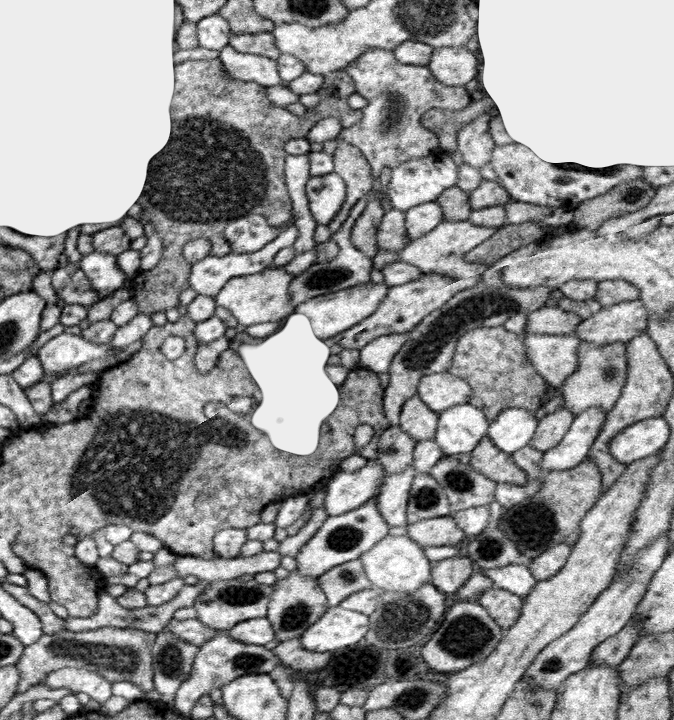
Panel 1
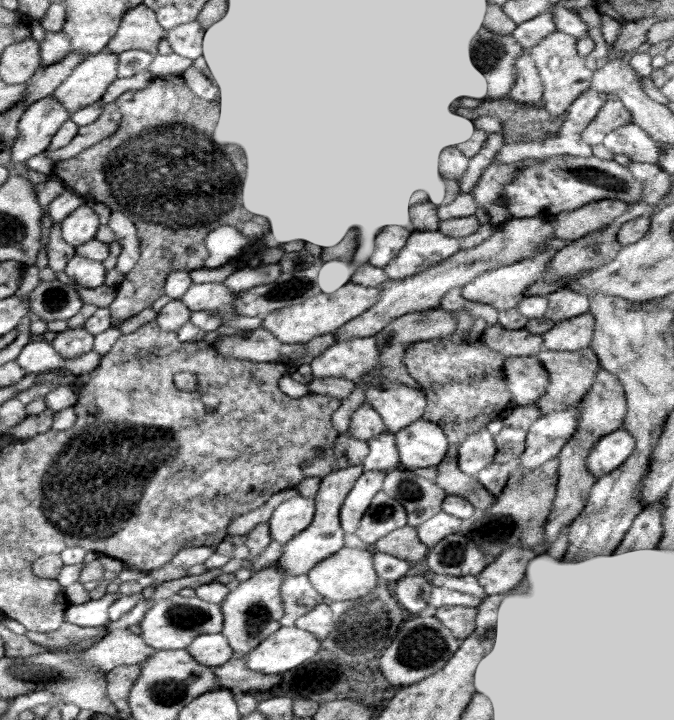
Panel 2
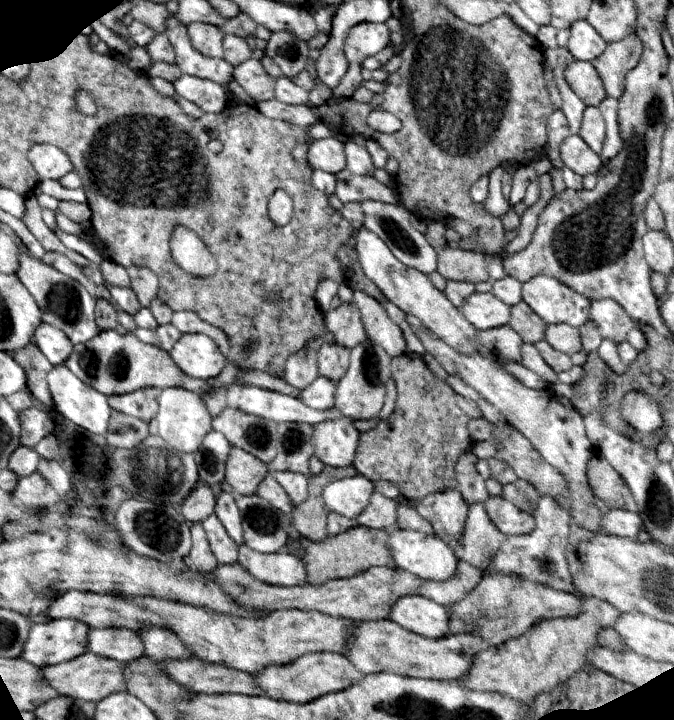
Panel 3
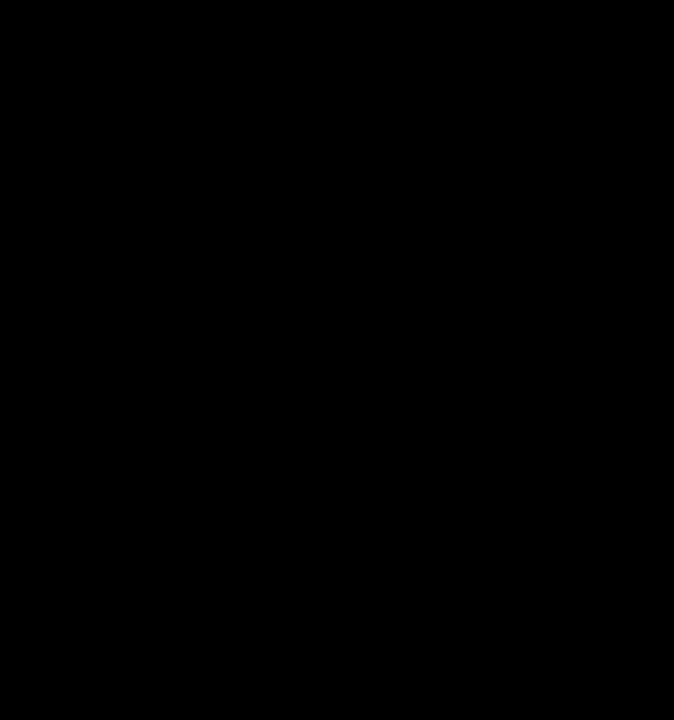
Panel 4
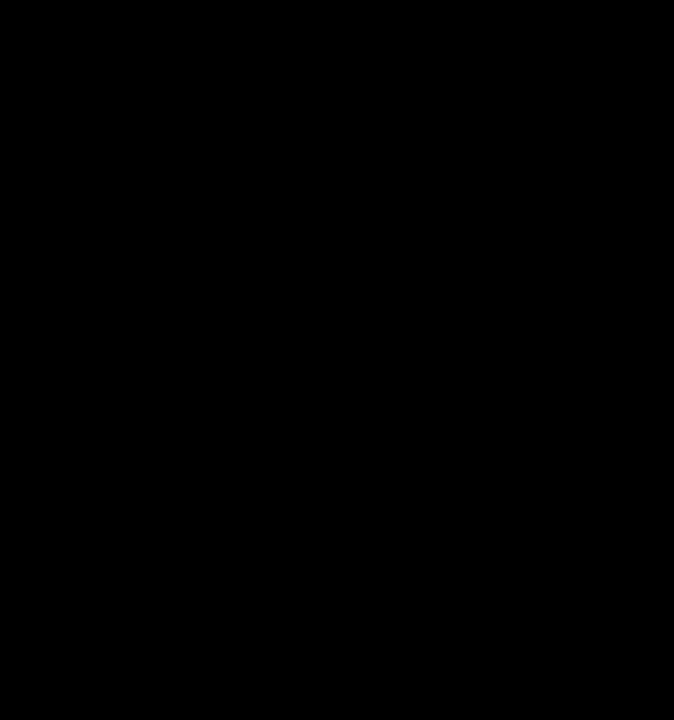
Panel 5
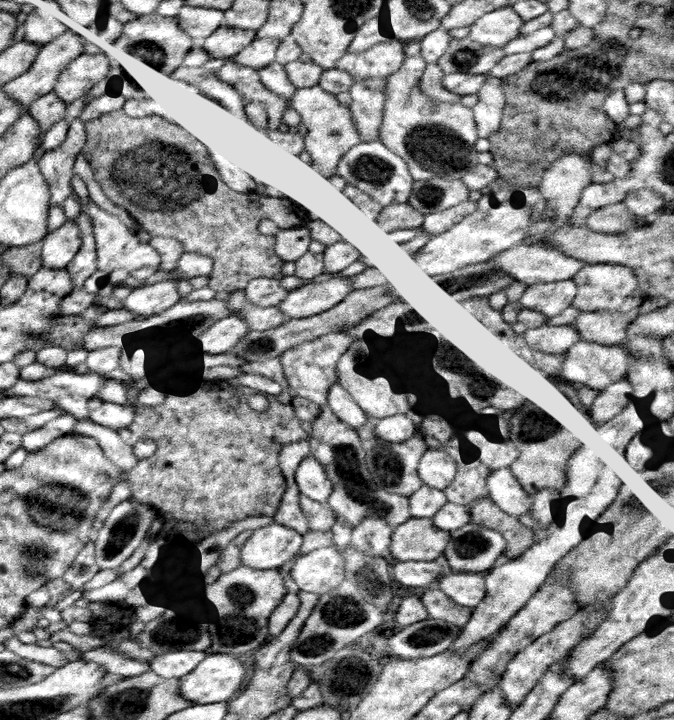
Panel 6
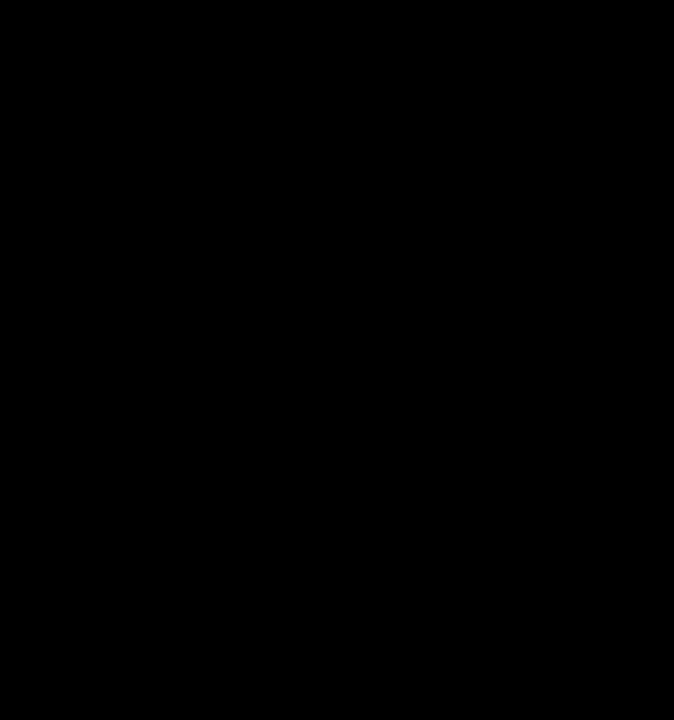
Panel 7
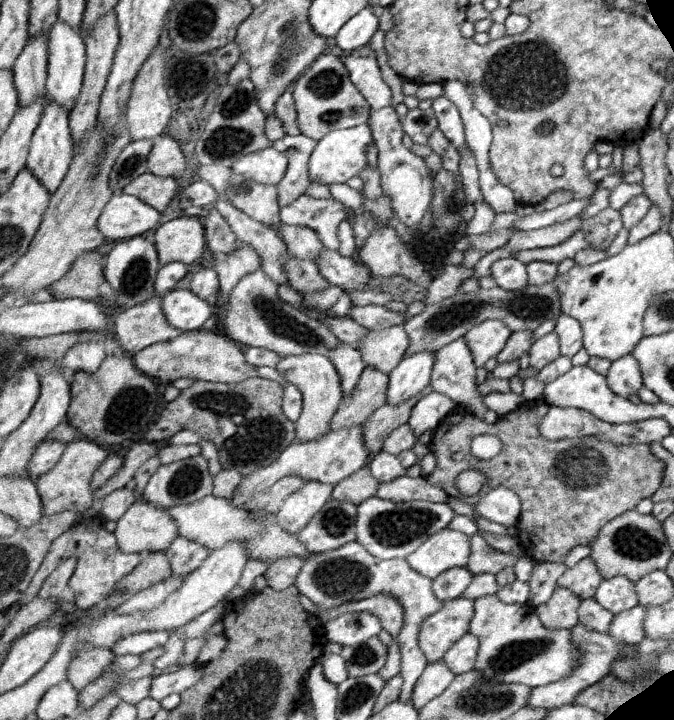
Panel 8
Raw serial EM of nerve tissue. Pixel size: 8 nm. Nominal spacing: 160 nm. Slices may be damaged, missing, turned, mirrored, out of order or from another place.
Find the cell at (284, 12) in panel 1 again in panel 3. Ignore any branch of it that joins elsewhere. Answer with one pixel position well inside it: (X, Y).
(591, 241)

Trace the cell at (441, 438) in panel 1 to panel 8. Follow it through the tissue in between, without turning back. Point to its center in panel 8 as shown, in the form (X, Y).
(184, 311)

